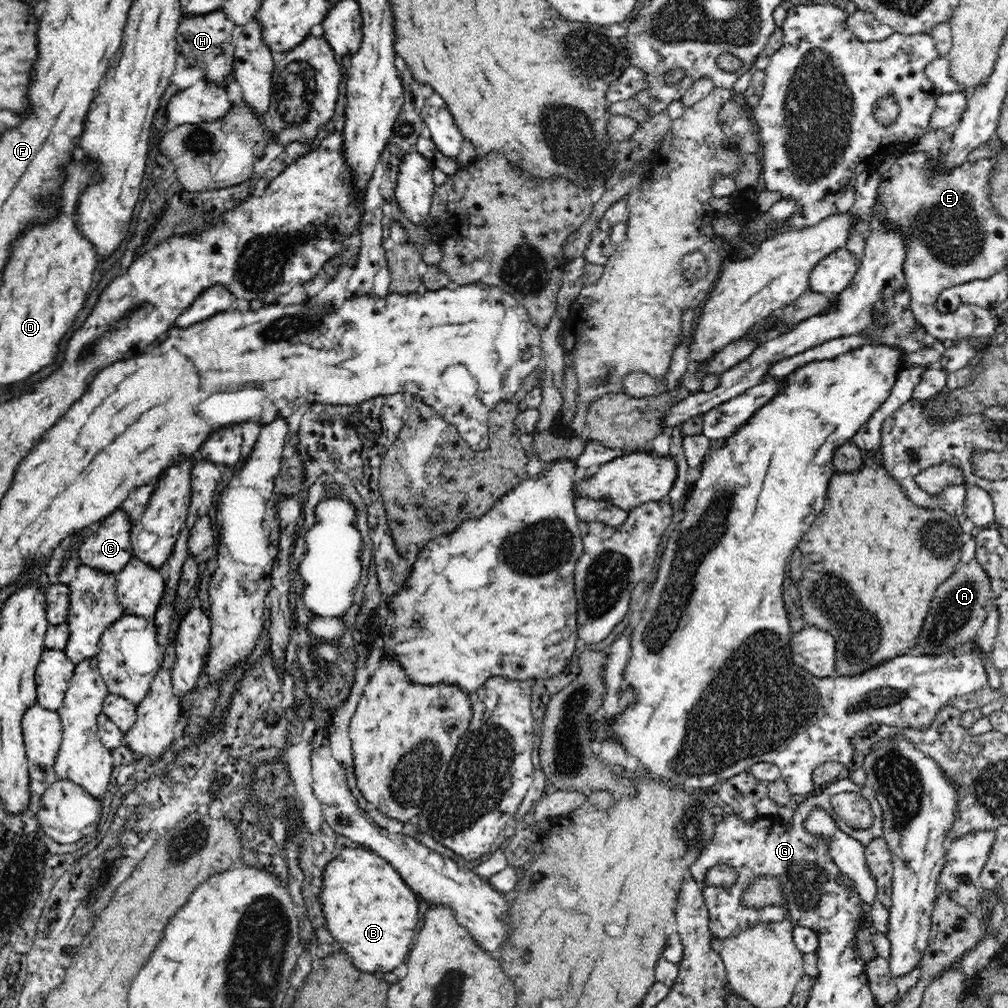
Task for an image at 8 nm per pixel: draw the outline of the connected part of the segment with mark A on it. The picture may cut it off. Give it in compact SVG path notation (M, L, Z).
M974 558L963 564L960 572L946 579L936 590L913 654L940 656L944 652L950 652L956 646L976 640L978 632L993 608L993 599L988 574L978 564L978 561Z

